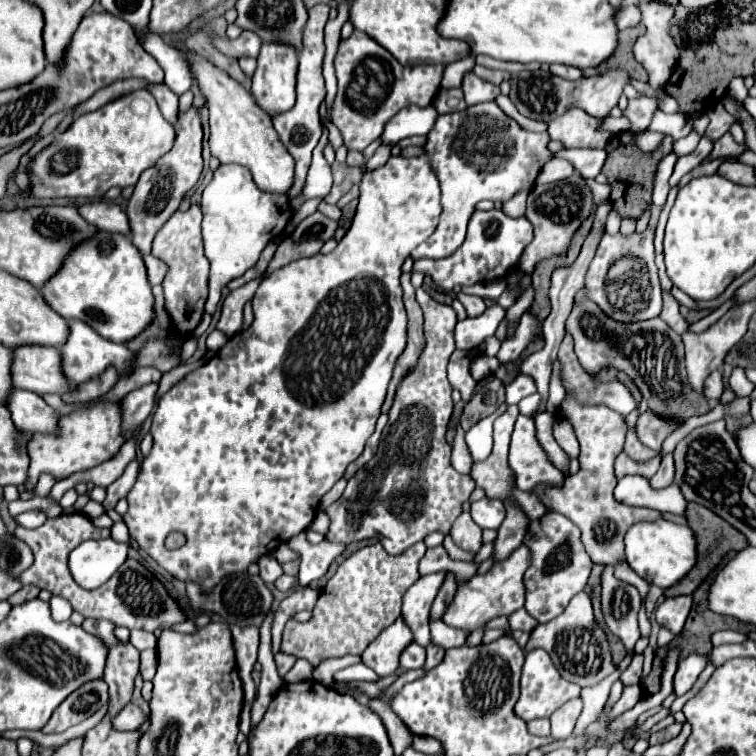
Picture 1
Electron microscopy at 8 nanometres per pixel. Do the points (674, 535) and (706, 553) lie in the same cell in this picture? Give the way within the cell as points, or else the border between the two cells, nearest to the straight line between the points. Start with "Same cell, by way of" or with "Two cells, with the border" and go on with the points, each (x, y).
Two cells, with the border (664, 591), (677, 584), (677, 582), (682, 581), (695, 565), (696, 540), (693, 530), (687, 525)

